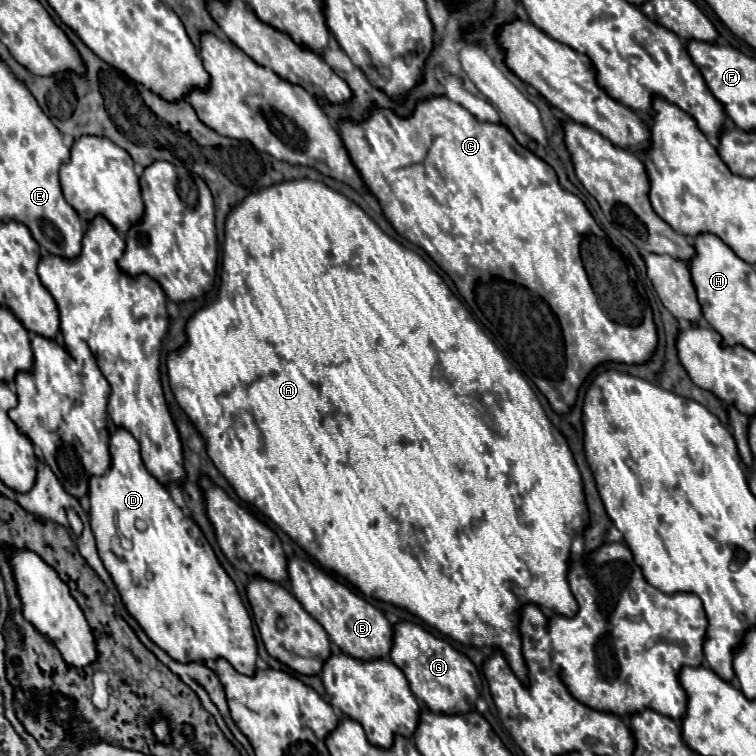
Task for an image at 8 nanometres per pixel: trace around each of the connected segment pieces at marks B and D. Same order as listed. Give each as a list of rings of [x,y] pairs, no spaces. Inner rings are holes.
[[[292,558],[288,562],[290,588],[302,608],[322,624],[330,640],[340,648],[348,650],[352,658],[386,658],[392,648],[392,626],[386,616],[368,604],[362,596],[350,590],[346,584],[336,582],[324,570],[316,568],[312,562],[302,558]]]
[[[116,428],[116,432],[110,436],[110,454],[112,468],[102,476],[90,478],[90,524],[104,568],[112,576],[126,610],[142,626],[146,636],[176,662],[206,662],[224,658],[238,672],[254,674],[258,648],[252,620],[234,582],[220,566],[212,546],[196,522],[184,518],[166,486],[162,486],[146,470],[140,458],[140,444],[128,430]],[[120,532],[132,542],[132,550],[124,550],[120,546]]]

